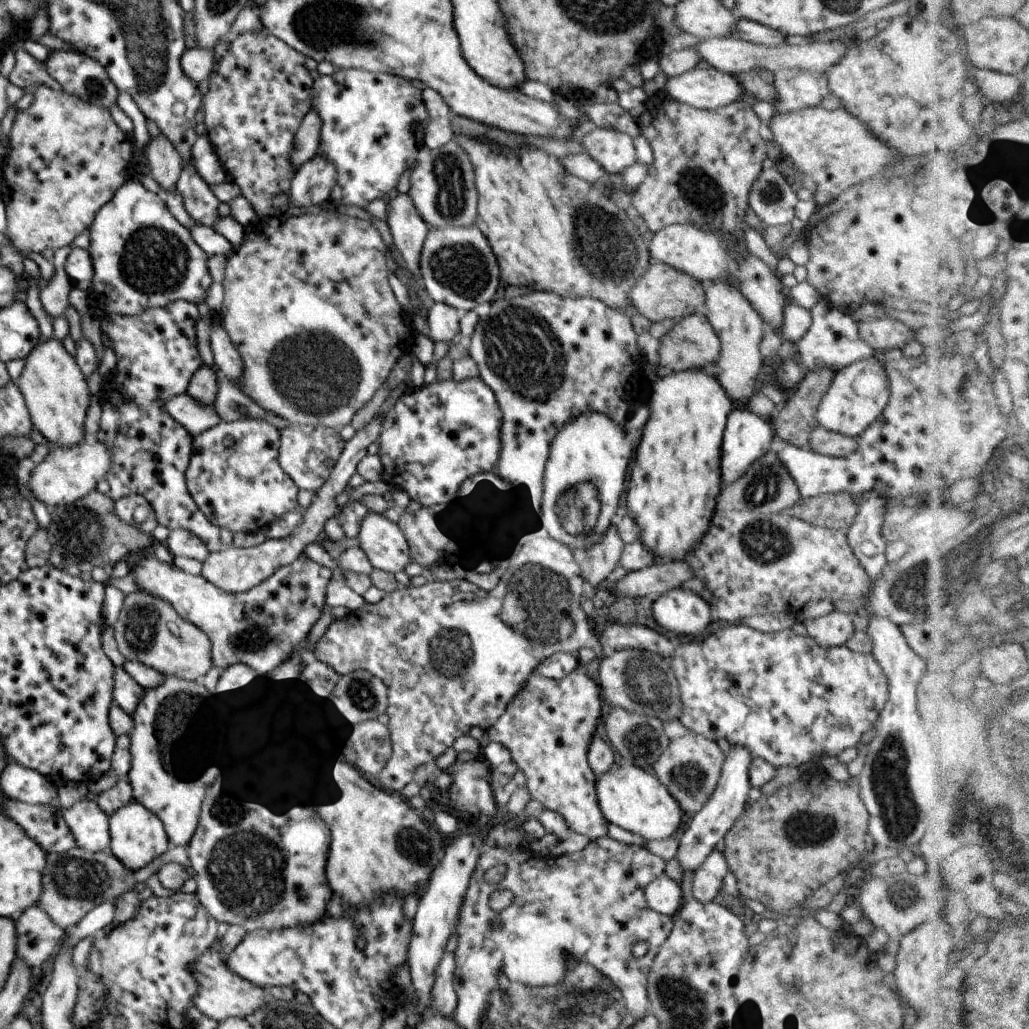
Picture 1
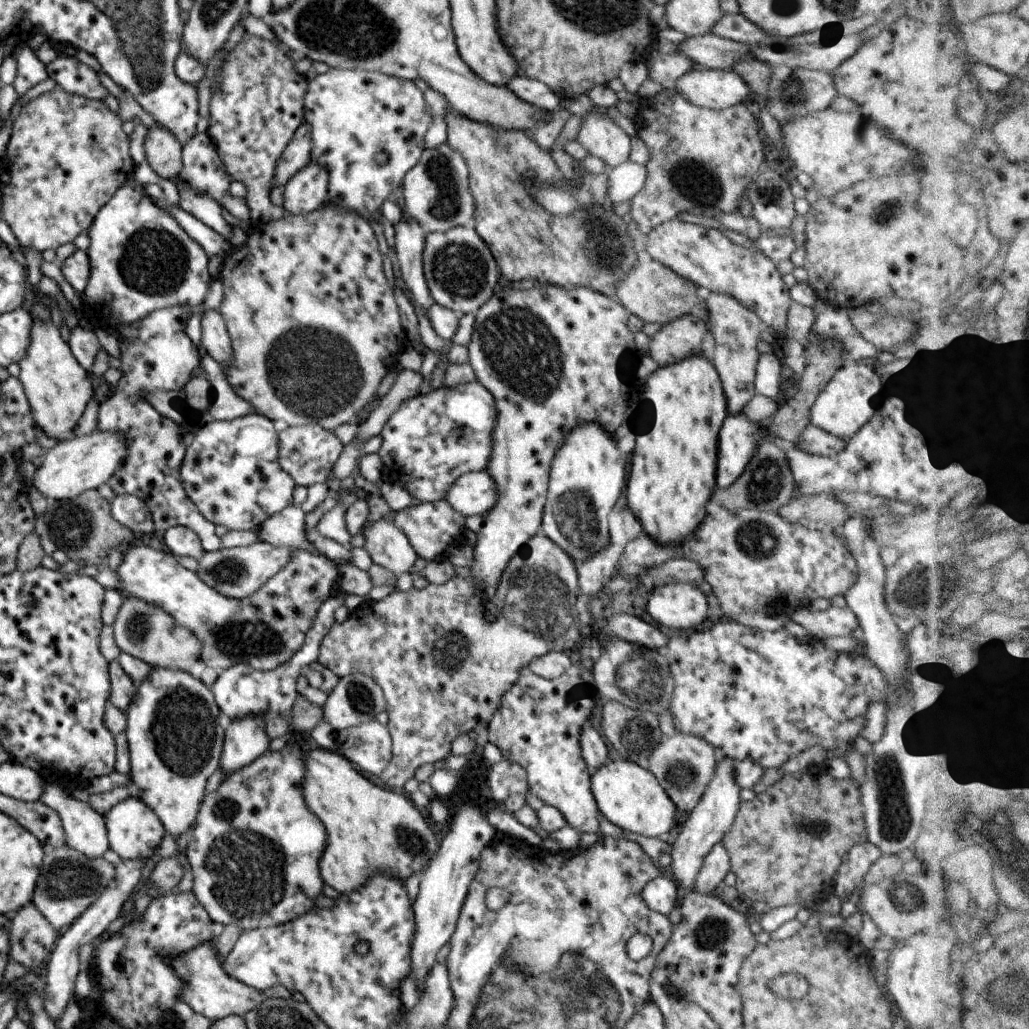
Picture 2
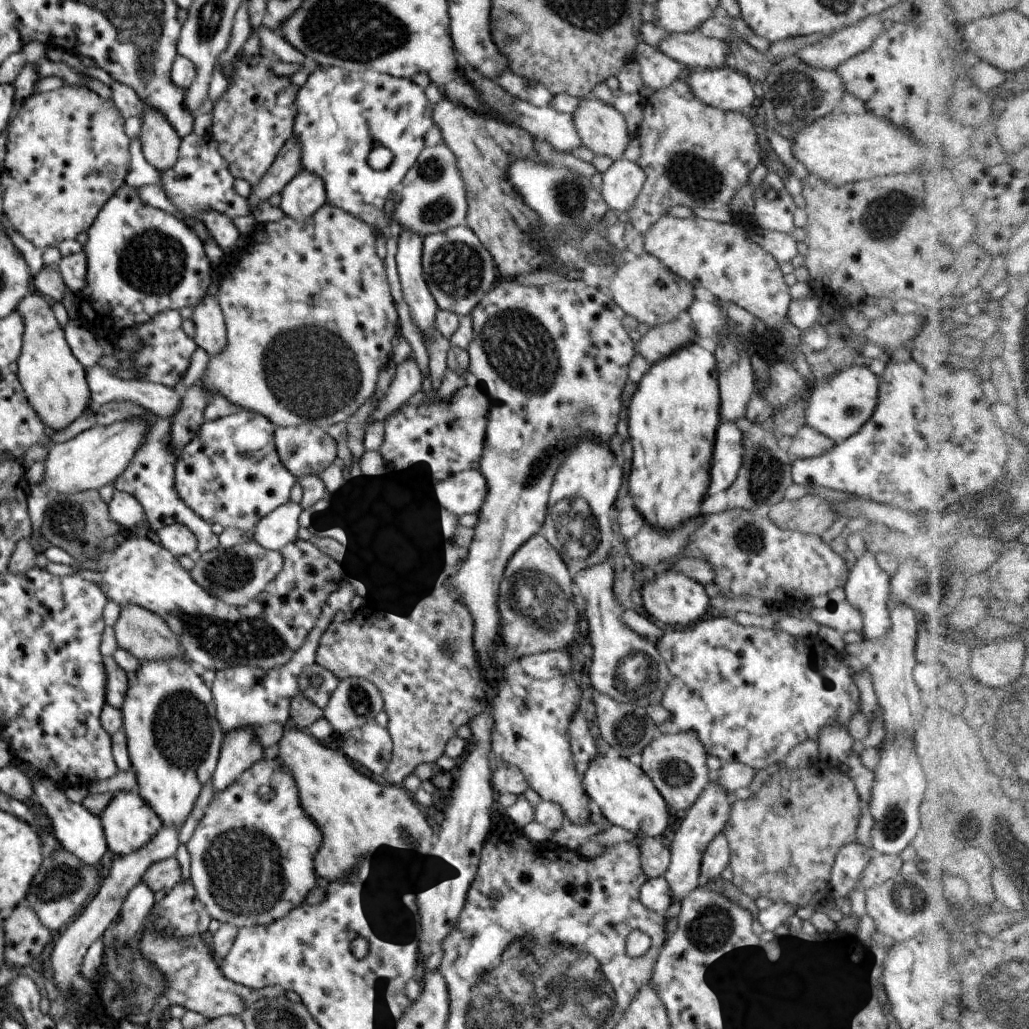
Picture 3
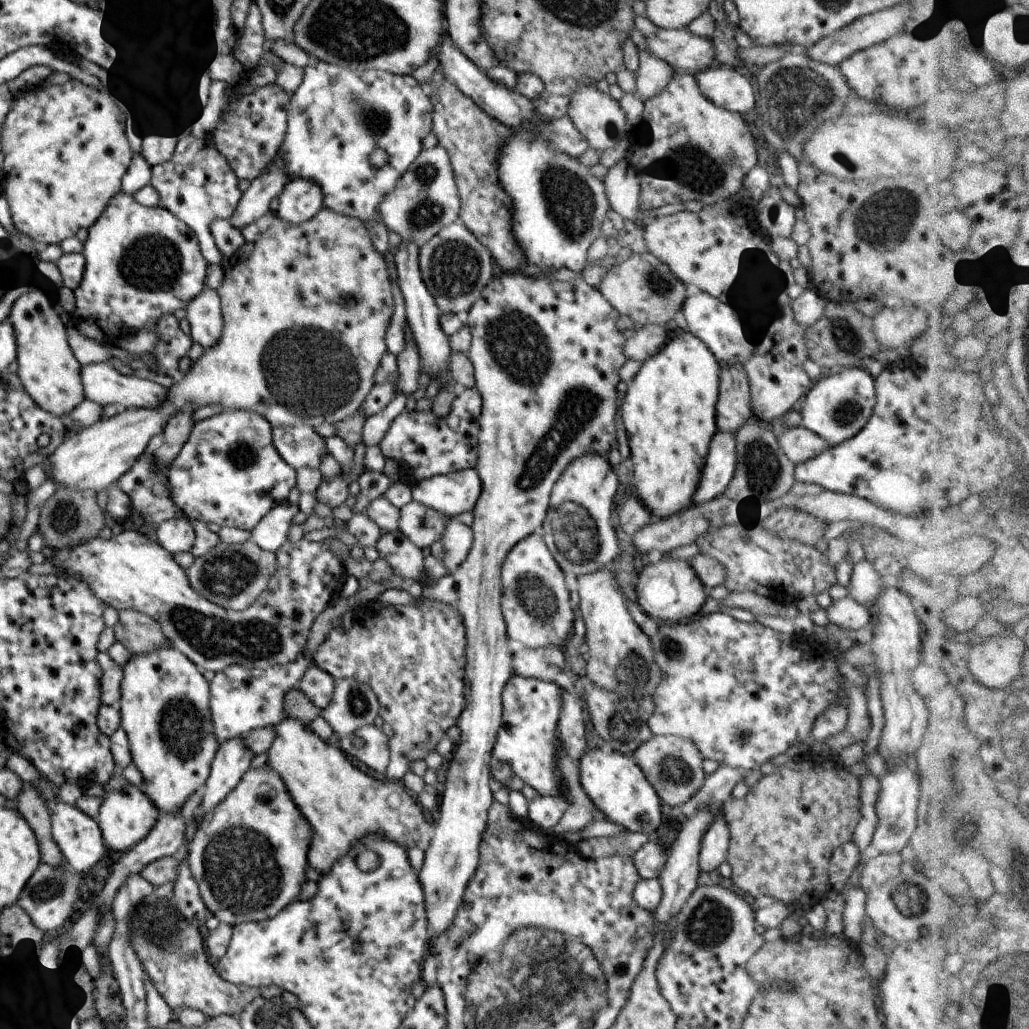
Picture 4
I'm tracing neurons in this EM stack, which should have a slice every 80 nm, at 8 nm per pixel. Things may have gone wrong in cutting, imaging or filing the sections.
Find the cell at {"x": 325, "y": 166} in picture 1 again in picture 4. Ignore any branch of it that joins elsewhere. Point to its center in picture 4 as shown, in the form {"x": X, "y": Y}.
{"x": 301, "y": 201}

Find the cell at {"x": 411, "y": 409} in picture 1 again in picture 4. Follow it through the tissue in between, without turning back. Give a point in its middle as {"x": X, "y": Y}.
{"x": 417, "y": 440}

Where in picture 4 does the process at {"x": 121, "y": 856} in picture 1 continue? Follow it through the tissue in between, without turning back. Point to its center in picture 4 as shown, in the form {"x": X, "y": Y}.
{"x": 127, "y": 815}

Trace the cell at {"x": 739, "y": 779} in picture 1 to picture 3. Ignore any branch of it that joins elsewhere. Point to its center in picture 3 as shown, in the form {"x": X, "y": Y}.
{"x": 708, "y": 818}

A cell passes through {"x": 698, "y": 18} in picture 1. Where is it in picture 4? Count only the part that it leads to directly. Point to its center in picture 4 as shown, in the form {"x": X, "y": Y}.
{"x": 674, "y": 9}

